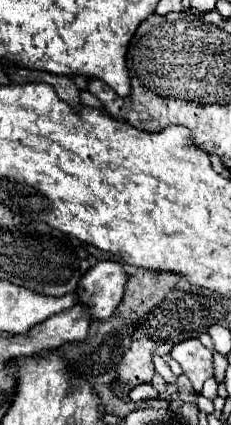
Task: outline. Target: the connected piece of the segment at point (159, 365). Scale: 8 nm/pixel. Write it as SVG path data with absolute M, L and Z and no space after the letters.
M154 356L154 358L152 358L152 364L154 364L154 370L156 370L156 372L166 380L166 382L172 384L172 382L176 380L176 376L172 374L172 370L168 368L168 364L166 364L160 356Z

